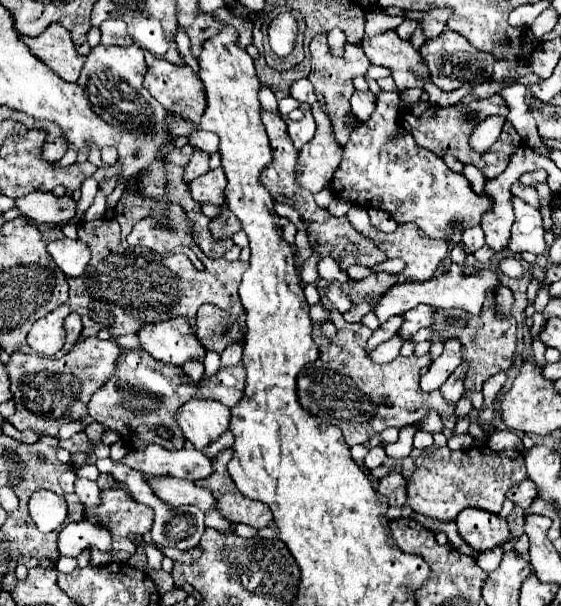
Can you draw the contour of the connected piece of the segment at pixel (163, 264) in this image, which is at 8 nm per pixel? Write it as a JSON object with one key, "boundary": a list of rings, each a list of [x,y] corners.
{"boundary":[[[91,220],[81,222],[77,236],[91,248],[91,264],[87,272],[79,278],[69,278],[69,300],[67,304],[55,308],[51,316],[39,320],[29,336],[27,344],[41,354],[55,354],[61,350],[63,338],[63,320],[69,312],[77,312],[81,316],[83,328],[97,326],[111,332],[111,336],[121,334],[137,334],[145,324],[153,324],[159,320],[183,316],[191,324],[191,332],[195,332],[195,314],[201,304],[209,302],[219,306],[231,316],[241,316],[245,310],[239,302],[237,288],[241,284],[241,276],[247,270],[247,262],[227,262],[225,258],[207,258],[203,254],[205,270],[199,272],[193,268],[185,254],[167,254],[149,260],[149,254],[135,256],[121,246],[119,240],[119,224],[107,220]]]}

